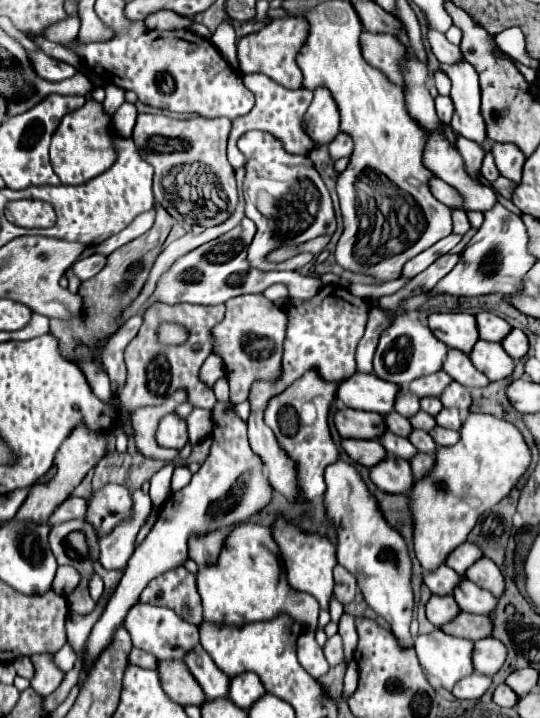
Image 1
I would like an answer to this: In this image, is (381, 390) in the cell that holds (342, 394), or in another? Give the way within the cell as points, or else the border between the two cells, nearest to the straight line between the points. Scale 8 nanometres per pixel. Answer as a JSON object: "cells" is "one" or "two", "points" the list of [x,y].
{"cells":"one","points":[[376,393]]}

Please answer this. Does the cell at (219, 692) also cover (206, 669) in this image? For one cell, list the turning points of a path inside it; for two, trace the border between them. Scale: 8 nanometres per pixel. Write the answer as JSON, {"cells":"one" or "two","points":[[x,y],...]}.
{"cells":"one","points":[[215,678]]}

